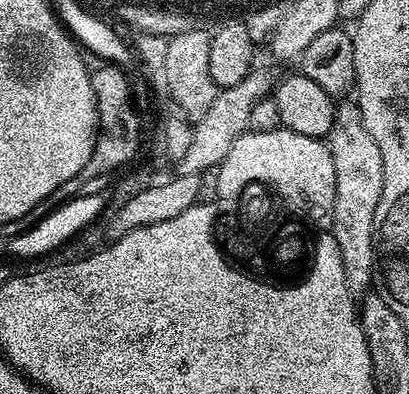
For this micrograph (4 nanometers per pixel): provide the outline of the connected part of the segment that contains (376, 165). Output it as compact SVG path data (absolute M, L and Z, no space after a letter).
M355 103L339 104L331 117L326 143L334 159L335 198L330 217L330 231L341 251L347 288L354 296L367 293L375 279L375 252L373 250L373 214L382 194L384 163L378 144L366 131Z

